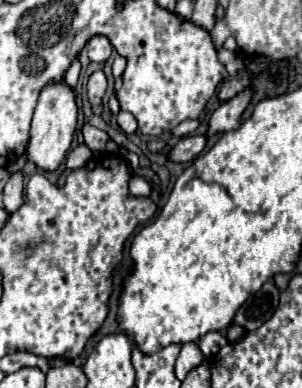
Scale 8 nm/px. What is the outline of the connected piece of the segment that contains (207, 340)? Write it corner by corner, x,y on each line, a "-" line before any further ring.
207,332
207,334
201,338
199,348
201,348
201,352
203,352
207,358
213,358
213,356
219,352
219,348
225,346
225,344
227,344
227,338
225,338
223,332

